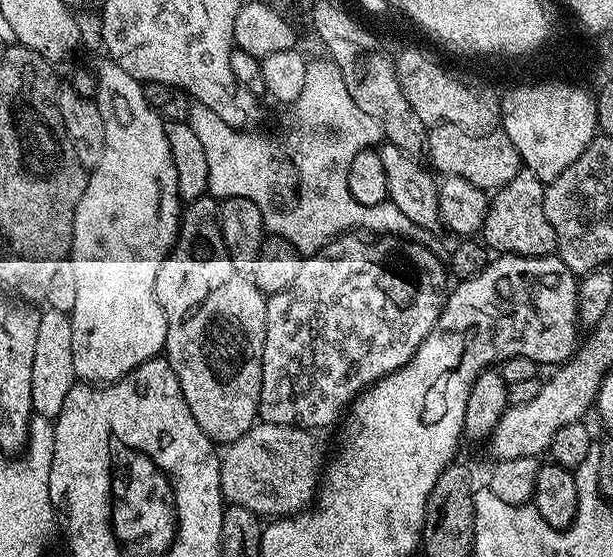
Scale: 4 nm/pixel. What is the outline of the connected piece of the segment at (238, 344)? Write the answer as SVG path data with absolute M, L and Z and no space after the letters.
M205 196L194 200L193 202L187 203L183 207L180 215L180 233L176 235L176 242L172 245L172 249L169 250L167 258L164 263L160 265L160 271L158 272L158 280L156 281L156 299L160 301L160 307L164 309L164 315L168 321L168 331L166 332L166 340L164 341L164 349L162 351L163 357L167 358L170 368L174 368L174 376L178 376L178 384L182 388L182 396L186 396L186 404L190 404L190 413L194 415L194 420L198 420L198 428L202 428L202 432L206 432L206 436L212 439L213 443L216 444L227 444L238 440L246 432L250 432L250 428L255 426L258 421L258 415L260 412L260 393L262 392L262 348L266 344L266 308L268 307L268 298L260 289L254 285L251 277L245 276L241 270L234 268L234 264L226 254L226 244L222 240L222 228L220 227L220 207L217 199L211 196Z

